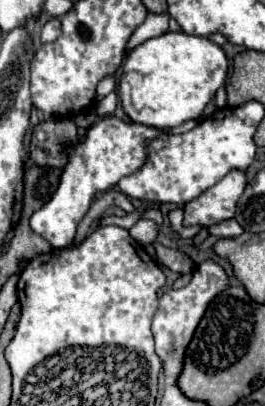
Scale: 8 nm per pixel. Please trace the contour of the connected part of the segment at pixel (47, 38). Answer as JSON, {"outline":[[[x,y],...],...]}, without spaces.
{"outline":[[[51,18],[43,30],[41,30],[41,42],[53,42],[61,34],[61,22],[59,18]]]}

